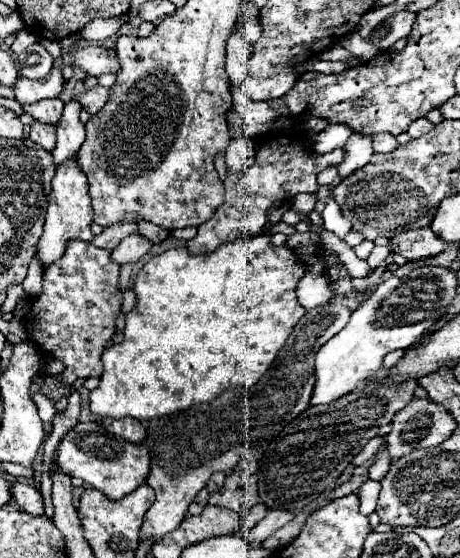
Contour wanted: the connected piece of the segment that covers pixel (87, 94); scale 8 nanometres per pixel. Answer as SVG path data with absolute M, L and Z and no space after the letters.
M97 85L97 87L93 87L93 89L87 89L87 91L79 93L79 95L77 95L77 101L81 103L81 107L83 107L87 113L93 115L93 113L97 113L97 111L105 105L107 97L109 97L109 89L103 87L103 85Z

